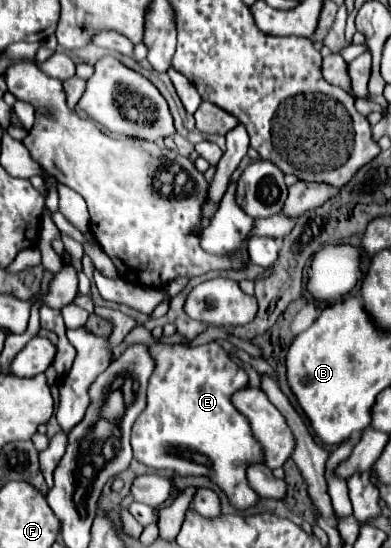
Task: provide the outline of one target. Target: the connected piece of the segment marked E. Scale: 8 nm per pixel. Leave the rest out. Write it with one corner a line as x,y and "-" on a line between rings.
157,342
149,346
149,354
155,362
155,370
149,378
151,384
147,388
147,408
133,424
133,458
151,468
175,470
175,474
179,476
209,478
227,494
227,500
235,510
247,510
255,506
259,502
259,496
247,482
247,468
251,464
263,464
265,452
251,432
249,420
231,402
231,396
235,392
249,388
247,372
241,366
237,366
231,360
229,352
225,352
217,342
201,346
189,346
187,342

